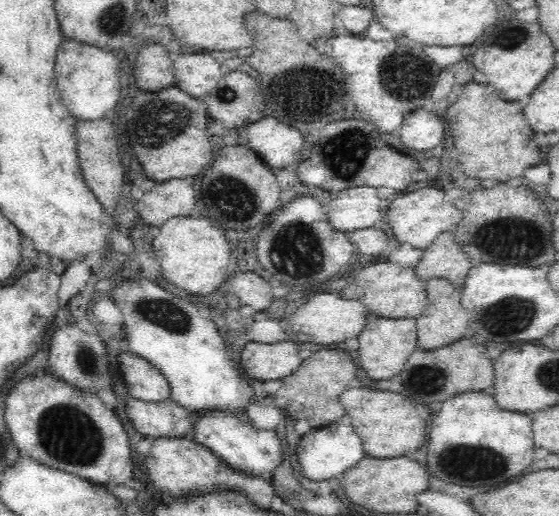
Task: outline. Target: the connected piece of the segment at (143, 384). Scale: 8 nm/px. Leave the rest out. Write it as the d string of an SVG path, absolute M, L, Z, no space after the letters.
M119 351L117 359L130 397L151 403L172 399L166 377L145 358L131 351Z

